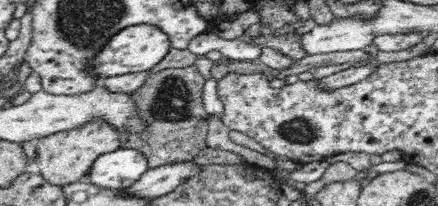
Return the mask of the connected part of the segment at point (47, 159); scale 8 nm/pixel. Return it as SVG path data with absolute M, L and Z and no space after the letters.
M92 124L70 131L53 133L34 141L37 145L36 159L29 160L29 167L52 185L62 186L82 179L92 172L93 163L105 153L120 148L120 133L110 125Z

